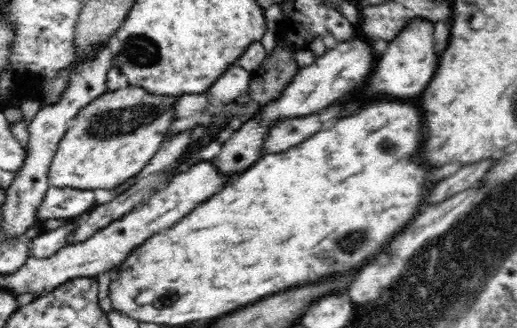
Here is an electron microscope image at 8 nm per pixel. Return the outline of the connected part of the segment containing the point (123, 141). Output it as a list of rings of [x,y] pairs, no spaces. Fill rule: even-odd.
[[[124,83],[119,89],[106,91],[94,101],[85,104],[60,140],[48,171],[49,185],[76,190],[118,189],[120,184],[138,175],[162,142],[173,134],[170,124],[176,119],[173,105],[178,98],[179,96],[152,95],[141,87]]]

